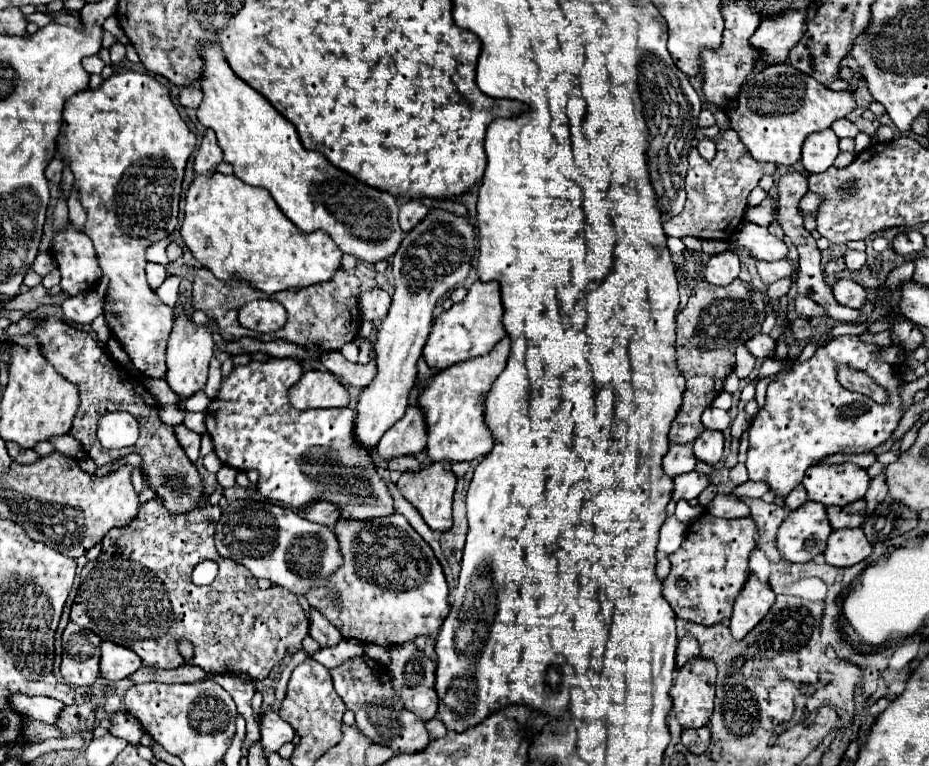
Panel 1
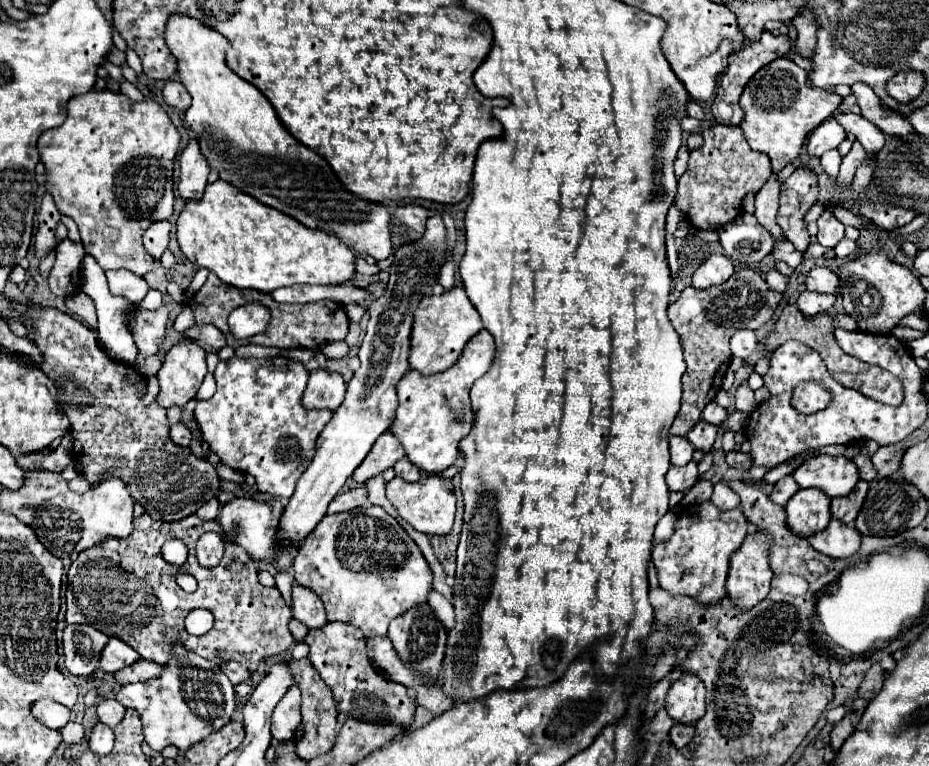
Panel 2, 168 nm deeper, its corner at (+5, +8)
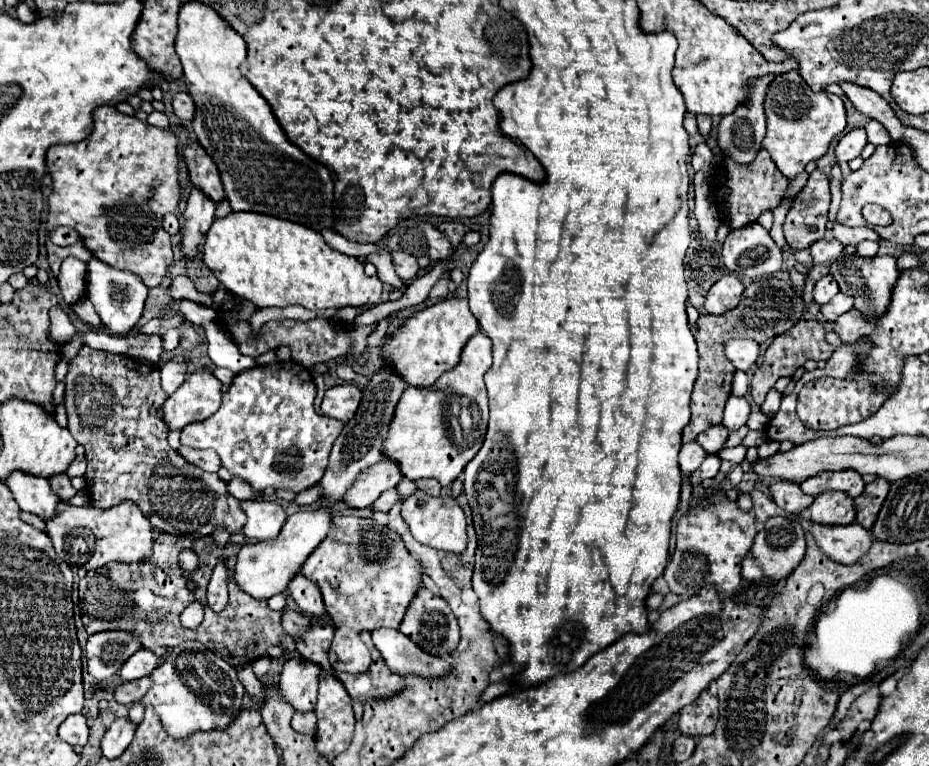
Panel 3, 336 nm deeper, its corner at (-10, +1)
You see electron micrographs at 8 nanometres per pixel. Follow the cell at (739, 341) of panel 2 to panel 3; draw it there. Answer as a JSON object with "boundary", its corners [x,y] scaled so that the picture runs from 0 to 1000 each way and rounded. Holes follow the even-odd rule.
{"boundary":[[[786,443],[781,448],[781,466],[797,484],[807,484],[814,479],[818,466],[818,450],[812,443]]]}

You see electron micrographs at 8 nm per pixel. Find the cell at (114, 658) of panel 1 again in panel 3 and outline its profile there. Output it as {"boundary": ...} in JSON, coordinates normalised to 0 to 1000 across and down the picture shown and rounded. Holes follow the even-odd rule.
{"boundary":[[[151,847],[131,868],[129,884],[131,884],[131,889],[144,889],[144,886],[157,884],[170,871],[170,866],[172,866],[172,860],[164,850]]]}

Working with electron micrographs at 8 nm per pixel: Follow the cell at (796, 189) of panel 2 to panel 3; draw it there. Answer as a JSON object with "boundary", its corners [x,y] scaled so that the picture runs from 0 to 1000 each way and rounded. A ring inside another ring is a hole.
{"boundary":[[[876,223],[870,231],[870,239],[863,244],[863,249],[857,255],[850,278],[844,289],[844,309],[848,320],[857,325],[870,325],[878,312],[887,309],[889,291],[891,291],[891,270],[893,270],[893,236],[885,223]]]}

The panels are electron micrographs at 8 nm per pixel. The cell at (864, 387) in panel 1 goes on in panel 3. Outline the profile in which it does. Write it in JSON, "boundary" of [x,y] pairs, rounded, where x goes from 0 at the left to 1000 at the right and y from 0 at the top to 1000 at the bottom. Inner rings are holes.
{"boundary":[[[859,419],[850,432],[846,432],[844,437],[837,437],[835,443],[831,443],[831,448],[827,450],[827,456],[822,461],[820,477],[814,482],[814,487],[809,492],[807,516],[809,516],[812,526],[820,529],[825,513],[833,505],[833,500],[844,490],[855,490],[870,469],[876,469],[876,471],[893,469],[900,453],[893,450],[887,437],[889,437],[889,430],[887,430],[885,422],[881,422],[881,419]]]}

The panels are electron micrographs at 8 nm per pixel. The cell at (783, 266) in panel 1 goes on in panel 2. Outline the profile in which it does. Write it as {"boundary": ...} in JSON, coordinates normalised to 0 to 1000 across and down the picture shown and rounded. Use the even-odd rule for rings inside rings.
{"boundary":[[[841,313],[841,319],[836,319],[830,329],[830,337],[832,339],[845,339],[849,347],[860,347],[862,339],[864,339],[864,329],[860,329],[851,316],[847,313]]]}

